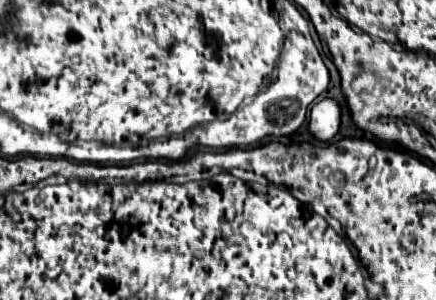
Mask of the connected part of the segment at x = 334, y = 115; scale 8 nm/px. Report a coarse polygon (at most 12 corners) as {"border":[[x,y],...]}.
{"border":[[326,98],[310,114],[308,132],[330,142],[340,126],[340,106]]}

